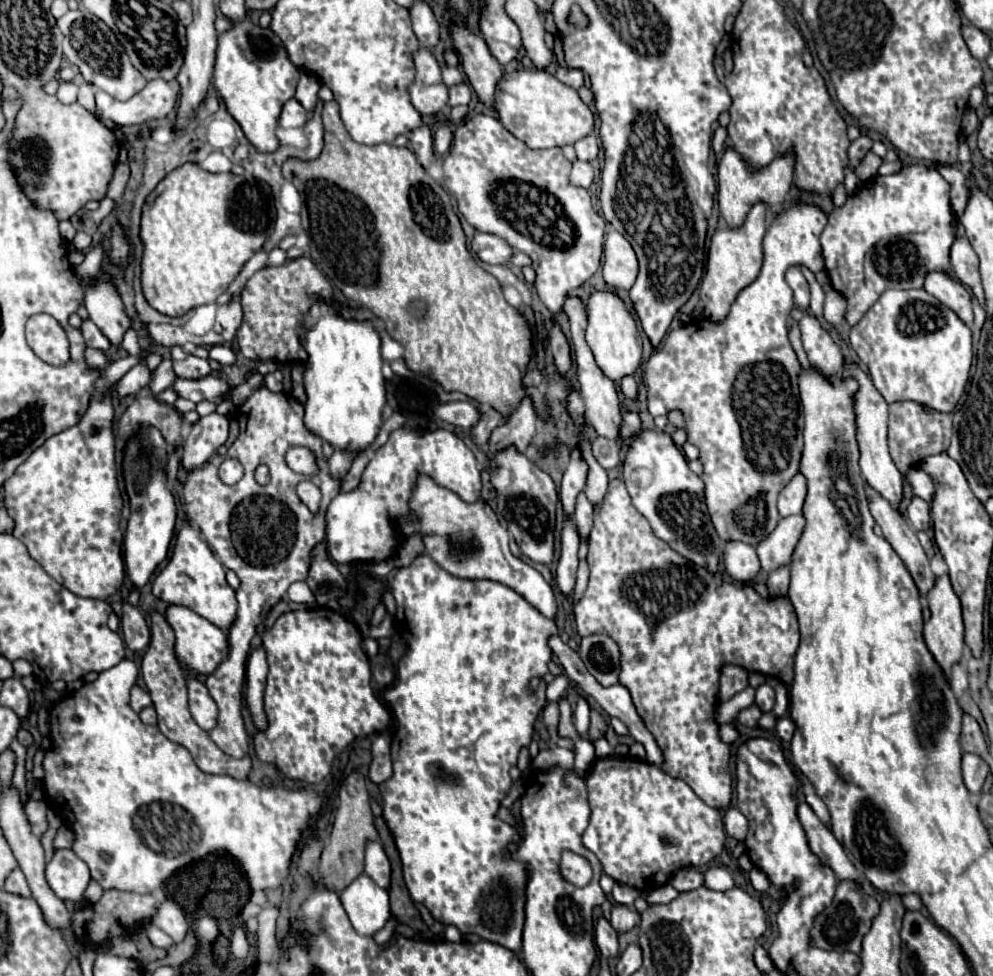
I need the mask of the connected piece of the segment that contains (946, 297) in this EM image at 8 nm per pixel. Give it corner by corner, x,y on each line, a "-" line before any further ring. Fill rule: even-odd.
930,272
926,274
924,290
936,296
952,312
956,312
956,316
966,326
972,324
974,314
972,314
972,304
970,304
970,292
958,280
946,276
944,272

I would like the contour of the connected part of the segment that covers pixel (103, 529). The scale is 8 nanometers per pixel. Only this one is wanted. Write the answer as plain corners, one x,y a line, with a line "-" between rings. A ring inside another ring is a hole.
150,350
112,362
94,382
94,394
80,422
50,436
6,480
6,510
14,520
12,536
24,542
30,556
76,596
106,600
124,580
120,510
122,494
114,462
114,406
110,388

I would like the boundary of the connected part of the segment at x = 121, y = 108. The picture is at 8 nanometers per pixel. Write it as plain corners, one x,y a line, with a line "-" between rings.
150,80
134,98
120,102
96,90
96,114
120,126
140,126
154,118
166,118
178,106
180,84
174,80

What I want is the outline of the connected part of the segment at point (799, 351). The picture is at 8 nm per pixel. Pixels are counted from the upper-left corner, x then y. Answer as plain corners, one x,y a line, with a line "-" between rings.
792,324
792,330
790,330
790,344
792,344
792,348
794,348
794,352
796,352
796,356
798,356
800,364
802,364
802,368
808,368
810,362
808,362
808,358
806,358
804,348
802,348
802,342
800,342
800,330
798,330
796,324

